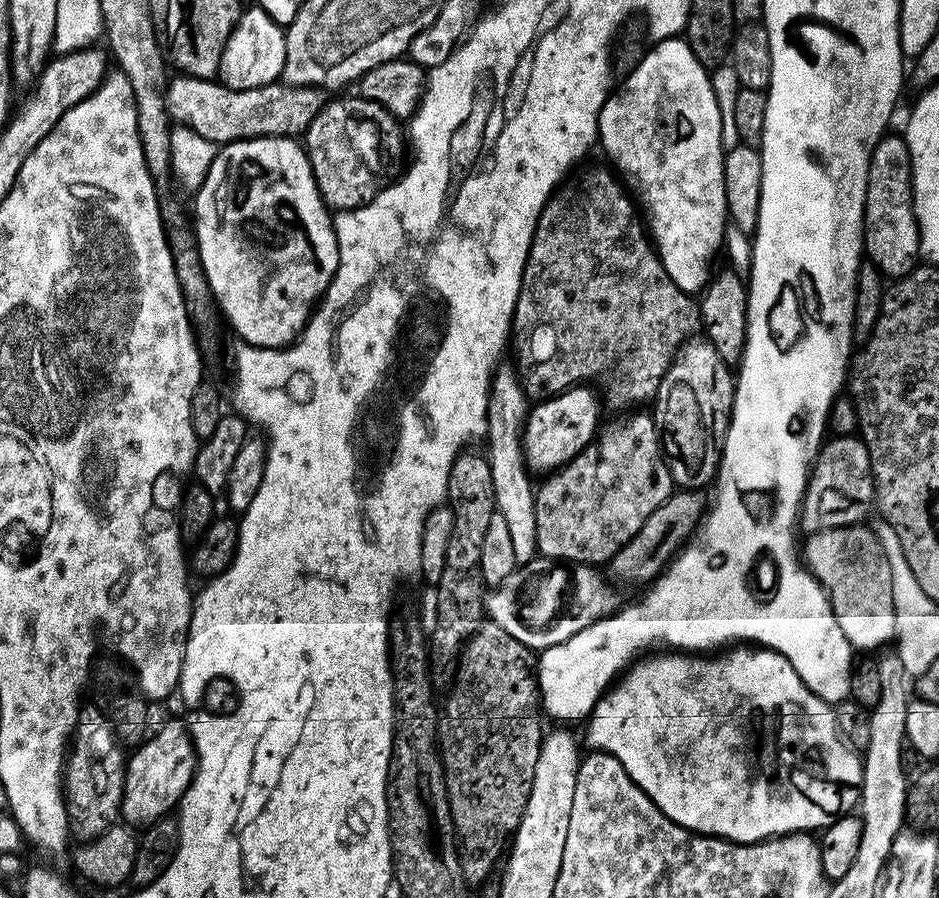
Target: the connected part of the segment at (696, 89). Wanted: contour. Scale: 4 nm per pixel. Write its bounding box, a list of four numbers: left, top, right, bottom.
[596,38,730,294]

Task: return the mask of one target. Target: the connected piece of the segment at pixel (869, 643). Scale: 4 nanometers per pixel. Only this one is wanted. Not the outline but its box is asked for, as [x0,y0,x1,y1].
[802,523,896,650]

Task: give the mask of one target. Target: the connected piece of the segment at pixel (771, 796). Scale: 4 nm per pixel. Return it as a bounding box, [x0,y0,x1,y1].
[586,646,864,844]

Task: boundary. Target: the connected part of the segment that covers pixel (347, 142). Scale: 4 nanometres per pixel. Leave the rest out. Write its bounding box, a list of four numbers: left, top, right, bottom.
[302,94,406,210]

